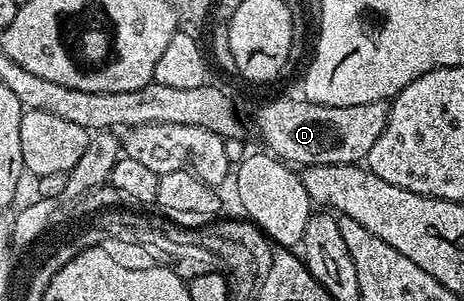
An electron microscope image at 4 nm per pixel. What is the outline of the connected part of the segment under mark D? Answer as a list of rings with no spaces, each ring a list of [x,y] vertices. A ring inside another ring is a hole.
[[[305,97],[274,99],[258,111],[258,131],[266,142],[269,154],[299,168],[314,164],[361,164],[366,154],[376,145],[384,125],[388,125],[390,108],[383,101],[368,101],[368,105],[329,107],[311,103]]]

